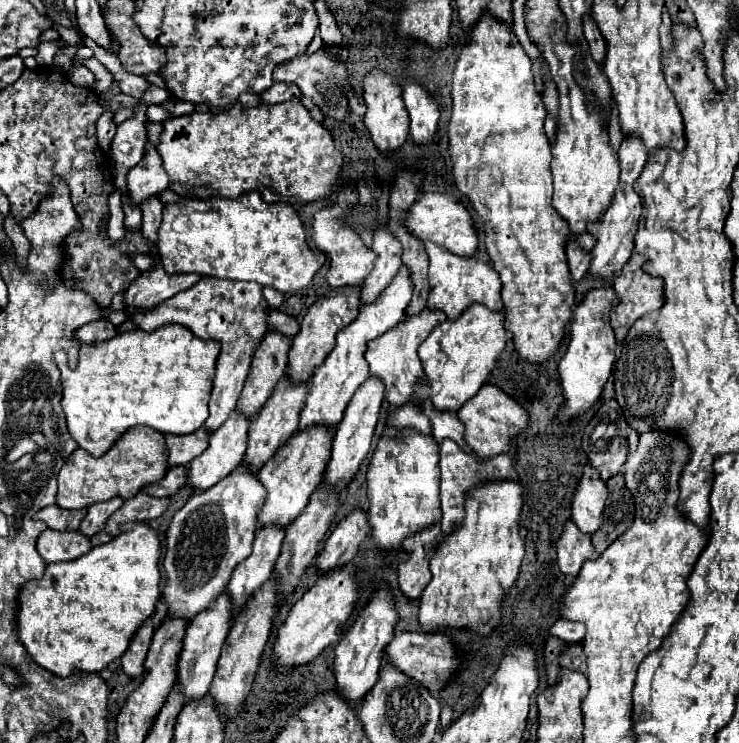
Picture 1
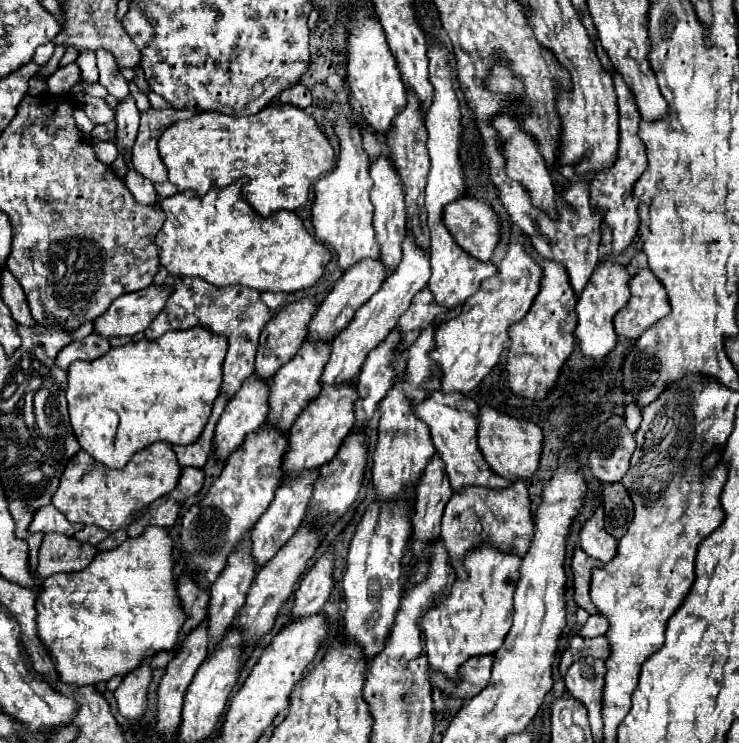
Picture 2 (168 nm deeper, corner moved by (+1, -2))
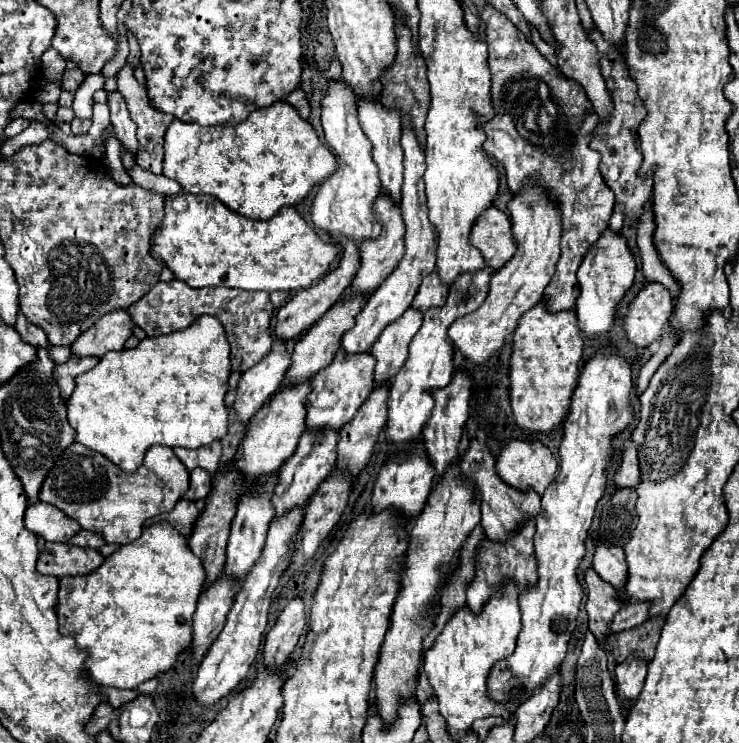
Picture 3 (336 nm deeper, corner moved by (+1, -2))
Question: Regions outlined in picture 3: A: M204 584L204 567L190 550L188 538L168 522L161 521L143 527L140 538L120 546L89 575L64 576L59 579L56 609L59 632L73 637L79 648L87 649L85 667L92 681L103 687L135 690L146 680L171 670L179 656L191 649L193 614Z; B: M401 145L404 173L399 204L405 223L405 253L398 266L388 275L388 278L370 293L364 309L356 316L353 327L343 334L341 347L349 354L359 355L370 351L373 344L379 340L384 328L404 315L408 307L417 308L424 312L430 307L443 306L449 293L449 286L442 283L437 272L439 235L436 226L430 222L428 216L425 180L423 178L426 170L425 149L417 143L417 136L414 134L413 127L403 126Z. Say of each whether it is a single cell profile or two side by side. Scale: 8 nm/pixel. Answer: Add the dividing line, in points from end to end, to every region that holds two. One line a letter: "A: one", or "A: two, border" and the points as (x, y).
A: one
B: two, border (436, 269), (434, 268), (423, 278), (411, 301), (411, 306)

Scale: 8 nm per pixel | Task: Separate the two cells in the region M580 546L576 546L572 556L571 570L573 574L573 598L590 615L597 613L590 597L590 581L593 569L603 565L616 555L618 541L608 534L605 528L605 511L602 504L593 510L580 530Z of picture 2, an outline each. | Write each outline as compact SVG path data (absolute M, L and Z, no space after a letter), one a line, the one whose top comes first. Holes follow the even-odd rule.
M602 504L593 510L593 514L581 526L579 537L582 550L593 558L601 560L603 565L607 565L616 555L618 541L606 531Z
M576 546L574 550L574 556L572 556L571 570L573 574L573 598L581 607L590 615L597 613L596 608L593 606L590 597L590 581L593 569L603 568L601 560L593 558L582 550L580 546Z

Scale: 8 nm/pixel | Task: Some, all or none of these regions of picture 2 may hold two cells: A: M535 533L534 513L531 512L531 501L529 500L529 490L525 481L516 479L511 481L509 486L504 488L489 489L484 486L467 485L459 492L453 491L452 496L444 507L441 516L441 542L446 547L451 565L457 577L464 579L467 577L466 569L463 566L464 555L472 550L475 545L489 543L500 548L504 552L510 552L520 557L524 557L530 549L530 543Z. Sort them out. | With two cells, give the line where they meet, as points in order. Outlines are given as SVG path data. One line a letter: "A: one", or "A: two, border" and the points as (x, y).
A: one

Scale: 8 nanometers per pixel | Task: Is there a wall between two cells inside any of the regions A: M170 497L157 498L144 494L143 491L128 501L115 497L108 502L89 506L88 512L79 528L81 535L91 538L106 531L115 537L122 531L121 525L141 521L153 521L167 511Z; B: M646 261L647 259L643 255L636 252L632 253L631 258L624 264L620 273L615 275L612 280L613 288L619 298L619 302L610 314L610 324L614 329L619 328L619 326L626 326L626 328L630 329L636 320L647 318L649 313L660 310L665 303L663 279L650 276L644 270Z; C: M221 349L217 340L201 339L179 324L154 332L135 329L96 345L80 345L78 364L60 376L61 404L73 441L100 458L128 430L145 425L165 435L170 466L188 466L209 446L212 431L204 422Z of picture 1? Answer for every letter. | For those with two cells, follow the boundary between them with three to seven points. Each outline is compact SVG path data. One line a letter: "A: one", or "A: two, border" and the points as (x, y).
A: two, border (123, 502), (107, 519), (104, 530)
B: one
C: two, border (204, 425), (201, 425), (191, 433), (180, 435), (168, 433), (165, 435)

